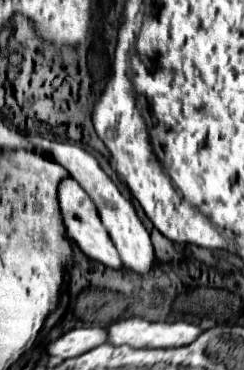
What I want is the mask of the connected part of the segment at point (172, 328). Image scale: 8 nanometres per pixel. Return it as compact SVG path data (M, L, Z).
M142 317L118 319L106 327L108 343L134 347L178 347L188 345L202 333L200 327L186 321L148 321Z

